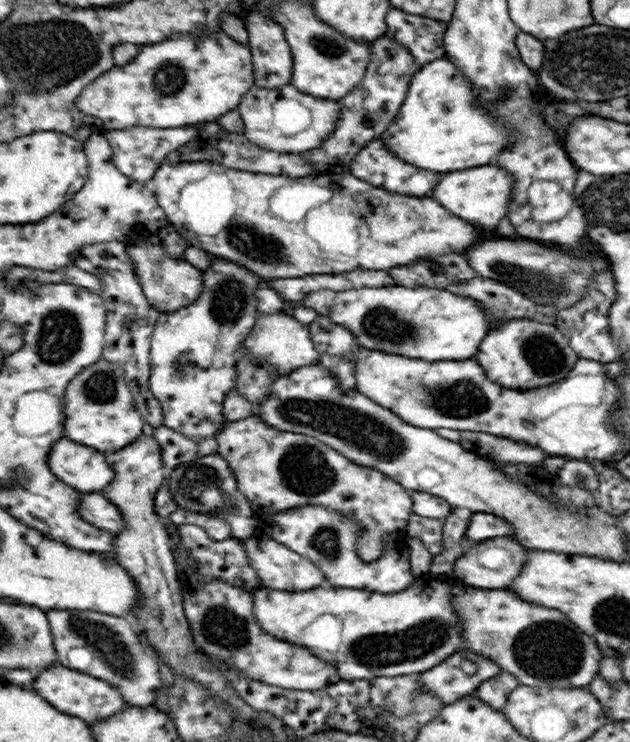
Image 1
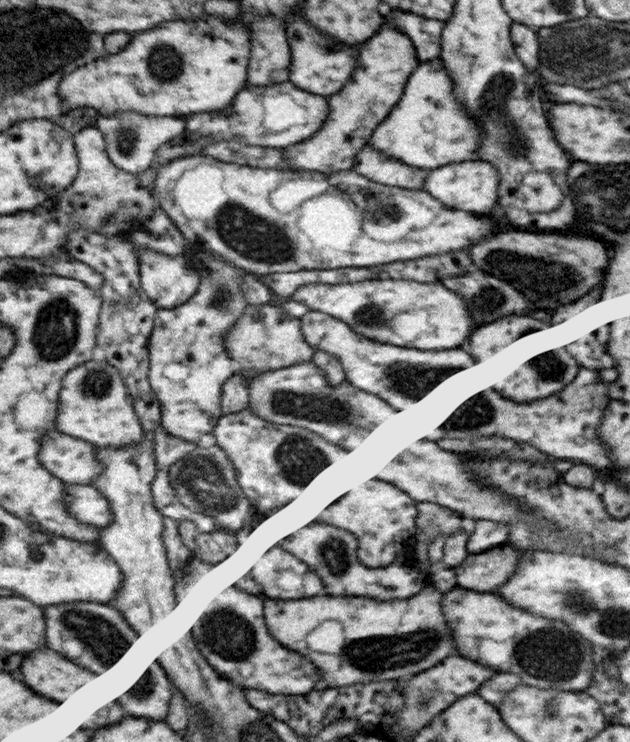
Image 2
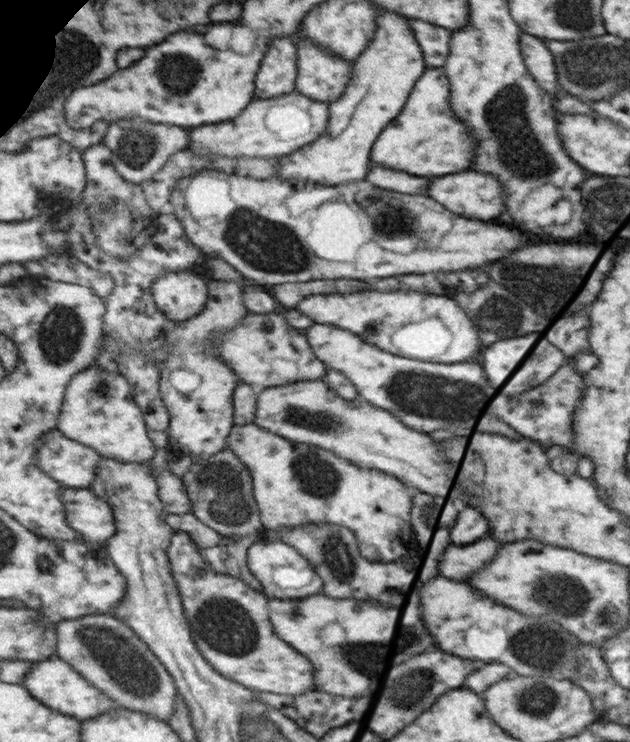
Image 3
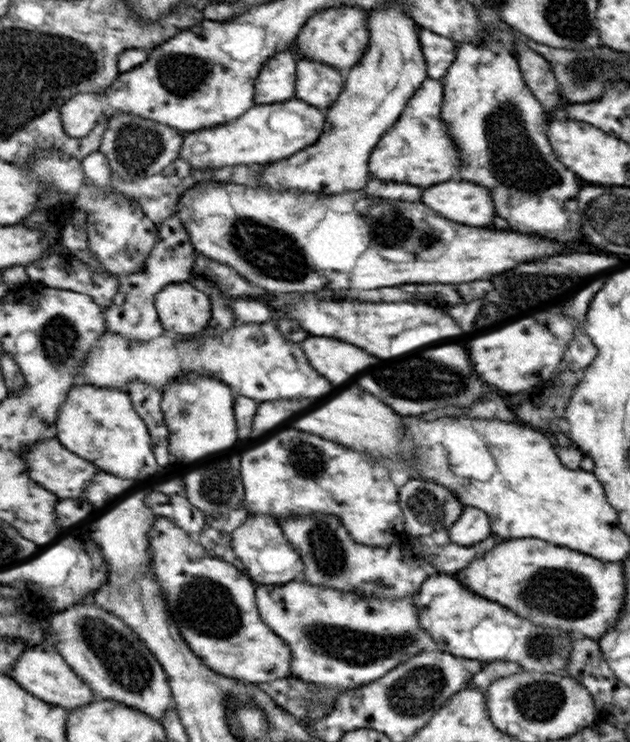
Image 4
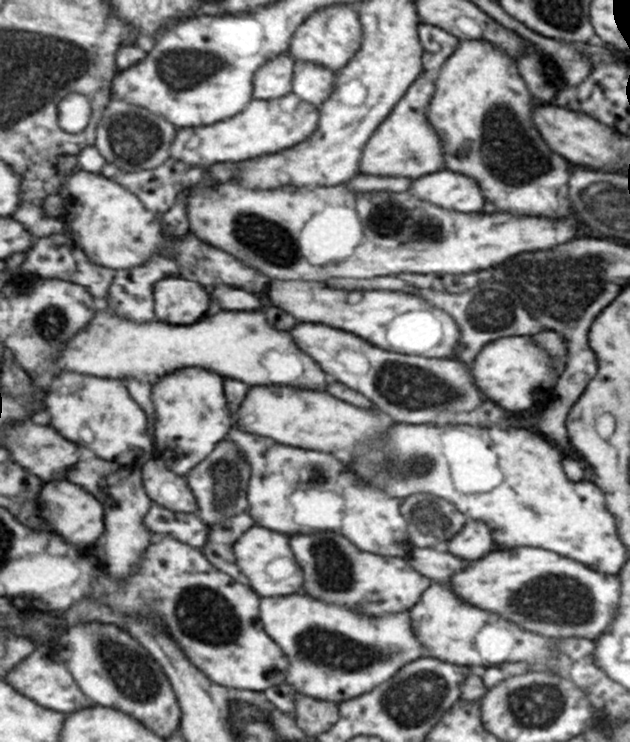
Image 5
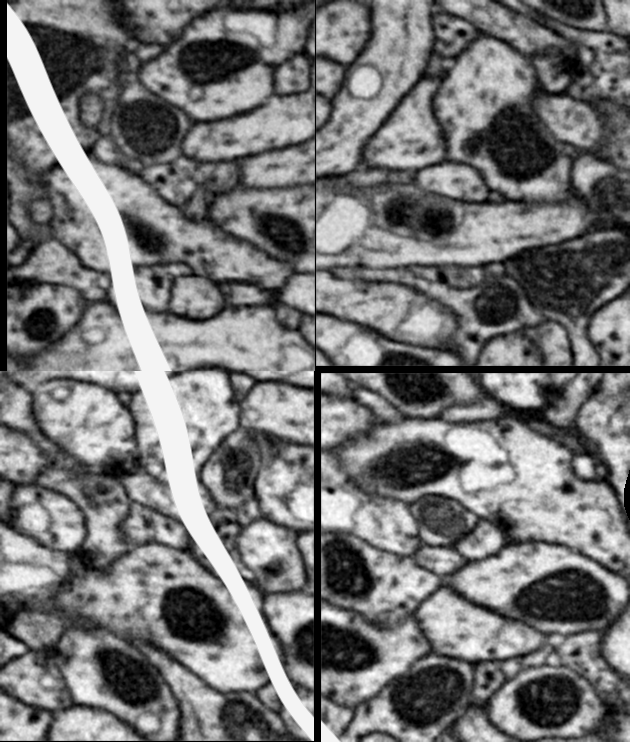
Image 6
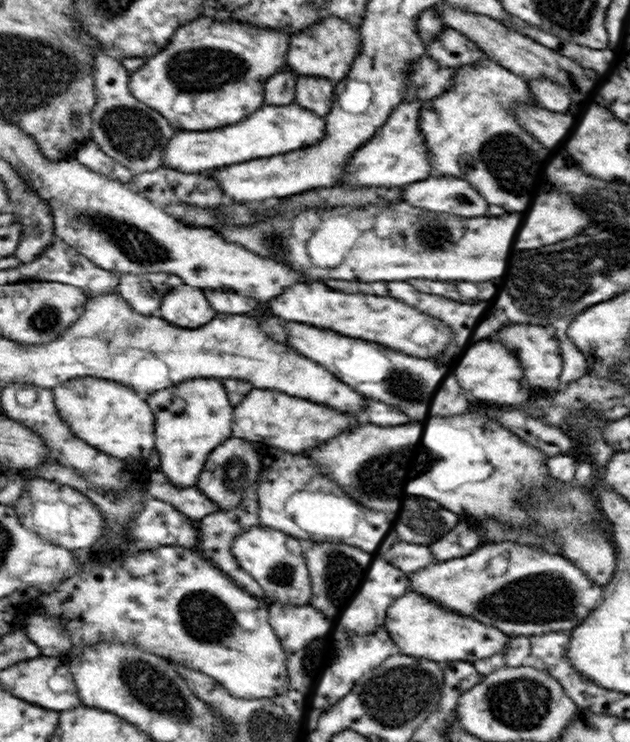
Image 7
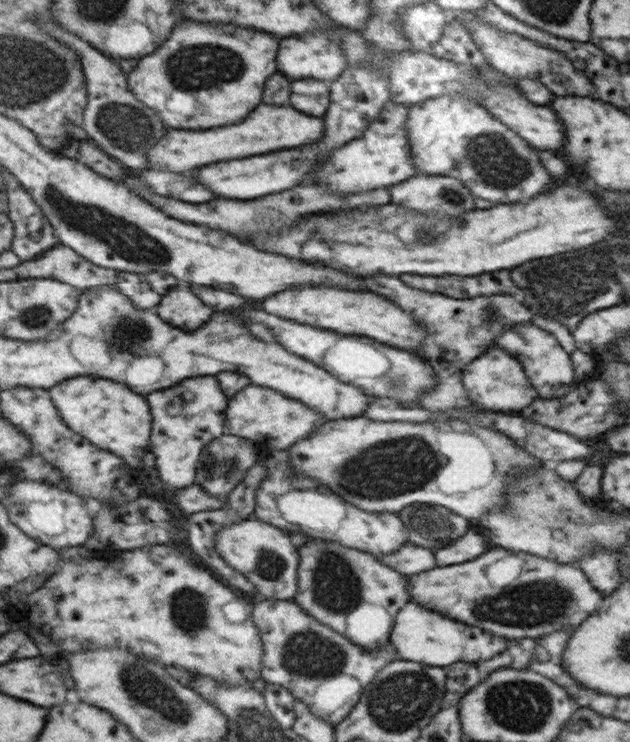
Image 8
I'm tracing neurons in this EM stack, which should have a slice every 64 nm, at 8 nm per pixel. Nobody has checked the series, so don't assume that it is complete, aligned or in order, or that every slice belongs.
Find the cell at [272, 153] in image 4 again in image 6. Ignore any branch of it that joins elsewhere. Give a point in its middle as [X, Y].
[286, 121]

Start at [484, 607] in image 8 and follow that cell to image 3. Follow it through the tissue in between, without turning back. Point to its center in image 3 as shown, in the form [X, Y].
[589, 596]

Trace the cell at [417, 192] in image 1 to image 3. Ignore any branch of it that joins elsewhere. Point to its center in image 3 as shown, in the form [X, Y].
[384, 179]

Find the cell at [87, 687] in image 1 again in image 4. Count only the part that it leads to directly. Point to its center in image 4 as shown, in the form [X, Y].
[42, 672]

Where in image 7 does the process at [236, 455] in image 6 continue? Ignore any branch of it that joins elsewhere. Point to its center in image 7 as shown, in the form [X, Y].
[231, 468]

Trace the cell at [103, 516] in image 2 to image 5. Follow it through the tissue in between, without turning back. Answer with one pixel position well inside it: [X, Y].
[67, 507]

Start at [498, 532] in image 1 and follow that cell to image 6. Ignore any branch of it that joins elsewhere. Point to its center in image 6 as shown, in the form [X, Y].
[488, 538]

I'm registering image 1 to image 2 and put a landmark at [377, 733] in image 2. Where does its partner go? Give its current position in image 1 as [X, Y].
[376, 731]

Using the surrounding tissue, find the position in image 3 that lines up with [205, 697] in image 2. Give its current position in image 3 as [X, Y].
[206, 691]

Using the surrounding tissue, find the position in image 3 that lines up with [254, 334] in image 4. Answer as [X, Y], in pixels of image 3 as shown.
[253, 324]

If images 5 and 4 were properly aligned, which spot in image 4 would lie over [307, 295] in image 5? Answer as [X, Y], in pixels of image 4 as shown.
[312, 307]

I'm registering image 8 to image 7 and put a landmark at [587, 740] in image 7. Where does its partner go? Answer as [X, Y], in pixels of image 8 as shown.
[591, 741]

